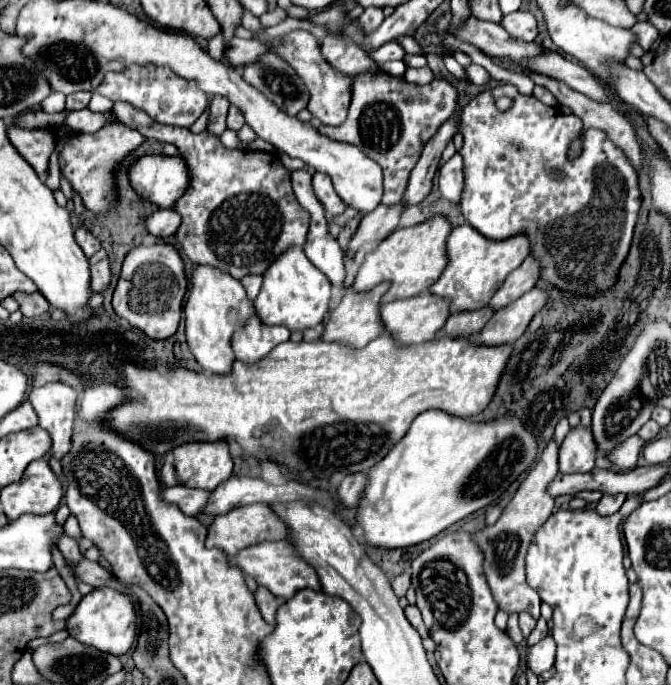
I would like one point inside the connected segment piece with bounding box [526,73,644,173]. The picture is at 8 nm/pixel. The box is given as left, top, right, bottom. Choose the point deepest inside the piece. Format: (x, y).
(617, 127)

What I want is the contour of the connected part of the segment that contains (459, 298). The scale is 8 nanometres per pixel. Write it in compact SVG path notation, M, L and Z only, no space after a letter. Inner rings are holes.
M460 225L452 229L446 239L448 263L440 279L434 285L430 285L428 291L432 295L448 299L450 313L482 309L504 283L508 273L514 267L522 265L522 261L528 257L528 249L530 247L526 245L526 237L510 237L510 241L486 241L486 237L482 237L476 229L470 229L470 225Z

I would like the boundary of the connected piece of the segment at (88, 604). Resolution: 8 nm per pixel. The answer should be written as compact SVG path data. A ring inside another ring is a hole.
M110 587L94 589L82 597L74 613L68 617L66 631L70 637L82 641L88 647L94 647L110 655L122 655L132 647L136 637L136 611L128 595L118 593L116 589Z

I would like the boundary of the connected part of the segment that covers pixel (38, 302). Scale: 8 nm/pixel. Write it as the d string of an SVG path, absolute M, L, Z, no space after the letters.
M18 291L12 297L18 301L20 311L22 311L24 317L40 317L42 313L46 313L50 309L50 303L46 301L46 297L42 293L28 295L28 293L20 293Z

